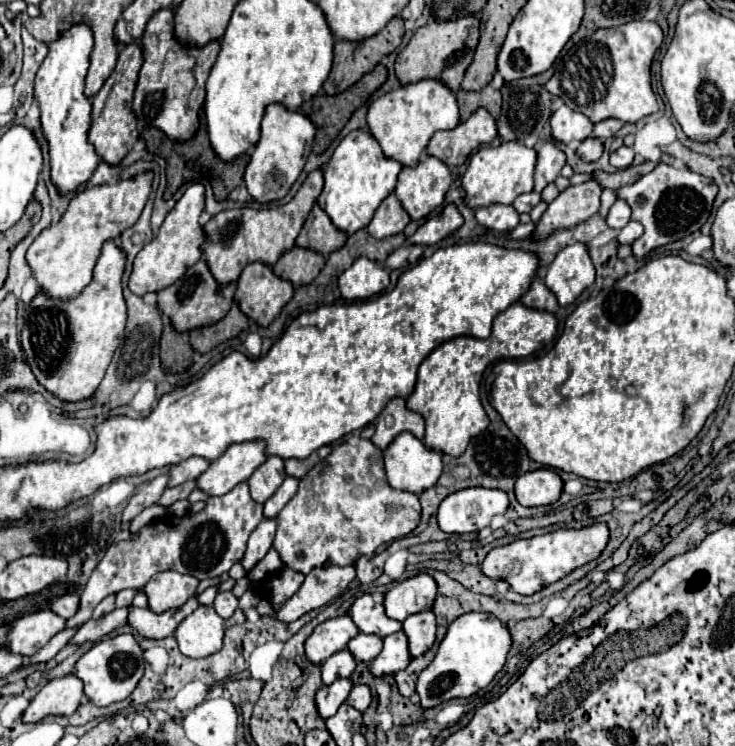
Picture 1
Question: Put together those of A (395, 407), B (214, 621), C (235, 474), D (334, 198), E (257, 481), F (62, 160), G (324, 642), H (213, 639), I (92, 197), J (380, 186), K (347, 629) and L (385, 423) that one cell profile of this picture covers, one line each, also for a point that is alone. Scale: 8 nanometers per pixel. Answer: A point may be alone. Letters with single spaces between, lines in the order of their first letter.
A L
B H
C
D J
E
F
G K
I

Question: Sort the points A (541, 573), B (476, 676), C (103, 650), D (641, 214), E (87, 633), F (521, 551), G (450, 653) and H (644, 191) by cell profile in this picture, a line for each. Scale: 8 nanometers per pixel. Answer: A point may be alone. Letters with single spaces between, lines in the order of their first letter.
A F
B G
C
D H
E

